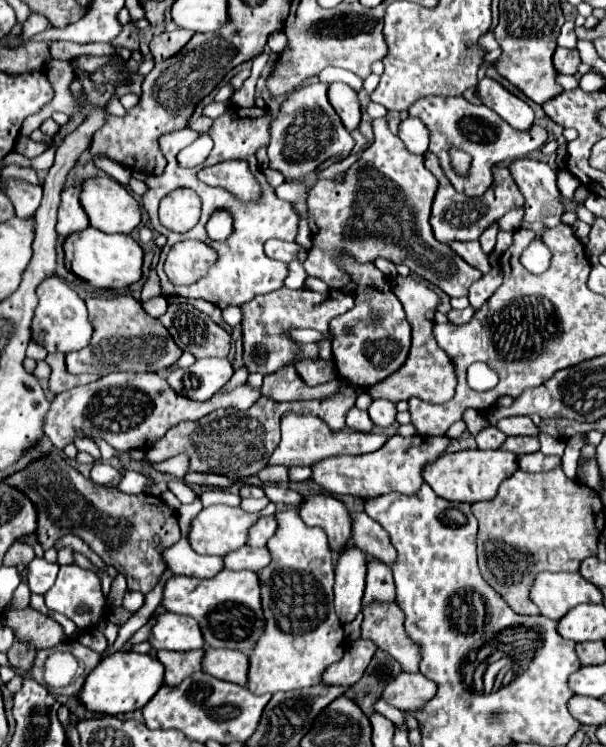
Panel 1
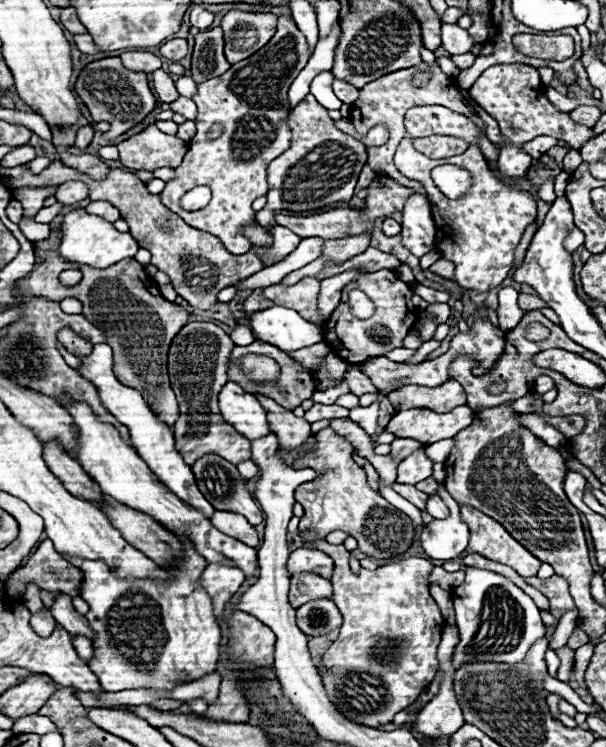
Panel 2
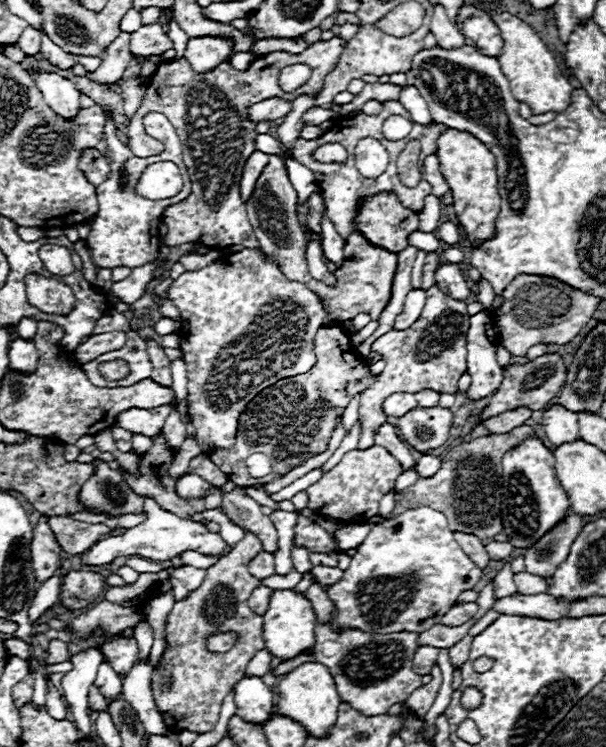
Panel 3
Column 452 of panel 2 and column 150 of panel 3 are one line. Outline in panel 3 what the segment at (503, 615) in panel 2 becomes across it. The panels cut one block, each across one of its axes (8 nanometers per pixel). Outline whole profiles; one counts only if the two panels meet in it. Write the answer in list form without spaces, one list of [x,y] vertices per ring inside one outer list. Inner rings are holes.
[[[180,566],[174,570],[174,574],[160,582],[158,588],[150,590],[150,598],[156,598],[156,596],[162,596],[166,594],[168,590],[174,592],[174,600],[184,600],[192,590],[196,590],[202,580],[206,576],[206,570],[200,570],[200,568],[194,568],[194,566]]]

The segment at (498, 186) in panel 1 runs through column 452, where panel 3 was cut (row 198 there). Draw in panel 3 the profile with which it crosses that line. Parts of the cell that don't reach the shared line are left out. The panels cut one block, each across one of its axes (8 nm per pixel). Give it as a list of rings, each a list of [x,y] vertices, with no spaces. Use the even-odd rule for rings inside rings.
[[[338,36],[332,40],[318,40],[302,54],[288,52],[270,52],[264,58],[254,60],[246,72],[234,70],[228,62],[222,62],[218,68],[206,74],[196,74],[190,64],[182,58],[180,62],[164,62],[158,66],[156,74],[150,78],[146,96],[138,112],[130,118],[128,124],[128,148],[138,157],[150,157],[160,154],[164,144],[146,134],[142,128],[142,118],[146,112],[162,112],[174,124],[178,138],[184,150],[184,164],[192,178],[192,194],[182,206],[170,206],[164,212],[164,224],[168,226],[168,236],[162,240],[164,246],[178,246],[186,242],[204,244],[208,248],[226,248],[242,244],[246,248],[262,250],[254,228],[246,214],[246,204],[240,198],[240,176],[248,156],[254,152],[254,126],[248,122],[246,108],[268,100],[284,98],[296,100],[300,94],[316,96],[324,88],[324,78],[340,60],[346,42]],[[292,64],[306,64],[312,68],[312,78],[308,84],[300,86],[292,94],[284,94],[276,82],[278,72]]]

